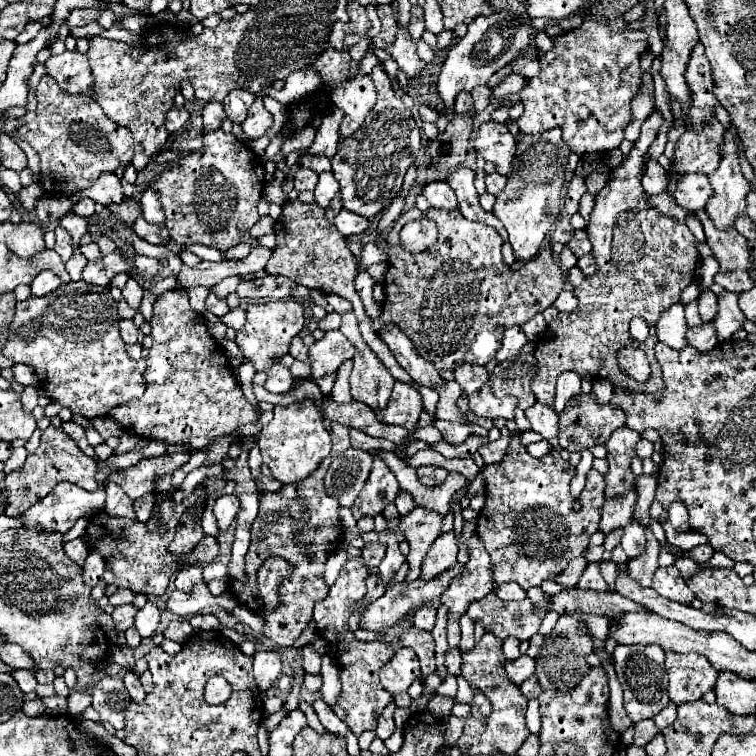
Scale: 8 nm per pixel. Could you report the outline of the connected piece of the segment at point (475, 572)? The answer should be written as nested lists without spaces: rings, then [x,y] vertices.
[[[472,535],[466,541],[466,549],[470,561],[440,597],[440,603],[448,607],[448,643],[452,647],[458,647],[460,643],[460,627],[458,627],[460,615],[466,613],[472,601],[478,601],[486,593],[490,593],[494,585],[490,555],[486,553],[482,539]]]

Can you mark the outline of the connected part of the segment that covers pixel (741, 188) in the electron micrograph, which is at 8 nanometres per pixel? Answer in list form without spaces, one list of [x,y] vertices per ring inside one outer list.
[[[726,129],[720,151],[722,151],[720,165],[714,173],[708,175],[714,195],[706,203],[706,211],[718,229],[728,229],[734,225],[734,217],[744,213],[746,195],[752,189],[752,185],[742,173],[736,133],[732,129]]]

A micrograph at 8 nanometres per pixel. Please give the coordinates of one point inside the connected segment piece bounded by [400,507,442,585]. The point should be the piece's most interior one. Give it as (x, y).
(421, 527)

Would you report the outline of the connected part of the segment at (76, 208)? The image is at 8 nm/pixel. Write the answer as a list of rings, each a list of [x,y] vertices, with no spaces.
[[[85,198],[73,206],[72,211],[82,217],[91,217],[95,207],[95,201]]]

